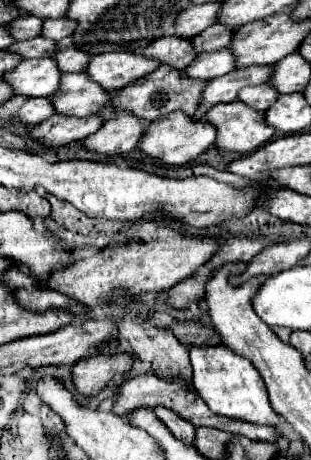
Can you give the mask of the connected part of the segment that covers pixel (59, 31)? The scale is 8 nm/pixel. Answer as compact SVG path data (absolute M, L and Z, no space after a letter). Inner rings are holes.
M45 19L43 21L43 29L39 35L43 37L49 37L53 41L59 41L63 37L69 37L69 33L73 33L75 29L75 23L73 21L67 21L67 19Z

